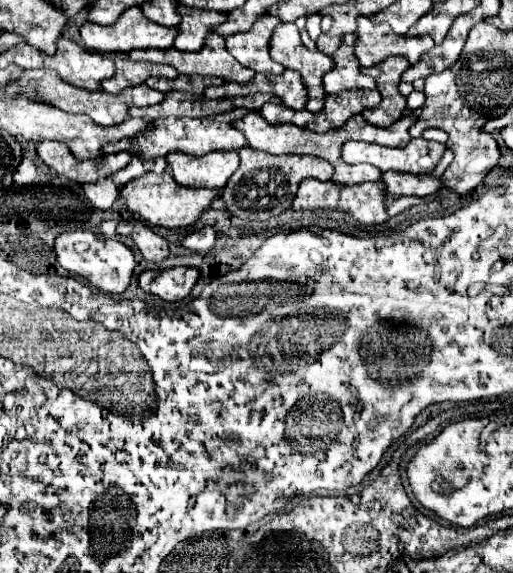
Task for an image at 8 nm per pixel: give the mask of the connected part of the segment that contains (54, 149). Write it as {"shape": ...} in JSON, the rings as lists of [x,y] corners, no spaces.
{"shape":[[[45,140],[37,144],[37,154],[41,156],[41,160],[55,170],[57,174],[63,174],[71,180],[79,180],[79,182],[95,182],[97,172],[99,176],[107,176],[109,170],[105,168],[105,162],[99,162],[99,170],[97,160],[87,160],[87,162],[79,162],[73,152],[63,144],[63,142],[53,142],[53,140]]]}

